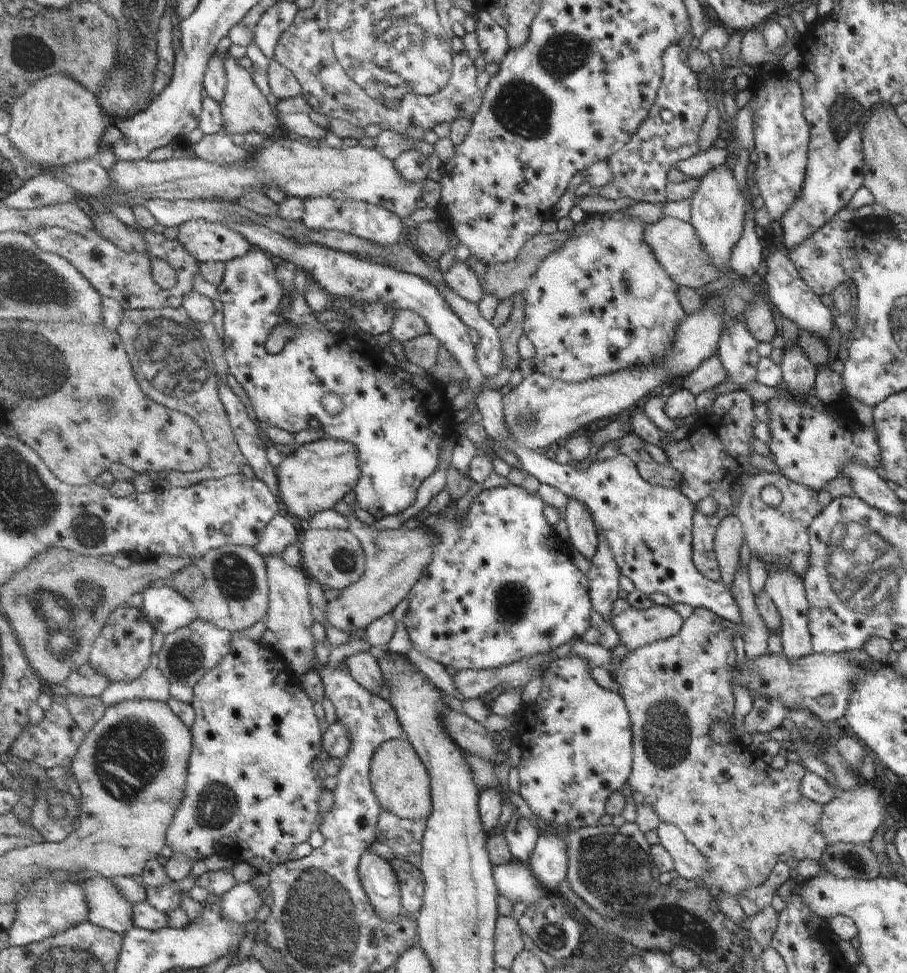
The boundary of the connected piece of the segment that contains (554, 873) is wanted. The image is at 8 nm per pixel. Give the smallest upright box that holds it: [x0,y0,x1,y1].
[527,830,569,893]

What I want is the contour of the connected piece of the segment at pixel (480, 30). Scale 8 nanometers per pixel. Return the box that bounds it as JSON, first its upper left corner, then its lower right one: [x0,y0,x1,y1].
[475,11,511,64]

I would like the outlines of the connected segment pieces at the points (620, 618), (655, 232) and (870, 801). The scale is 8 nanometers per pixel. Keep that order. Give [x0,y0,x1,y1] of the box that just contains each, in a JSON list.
[[609,599,684,652],[645,217,725,290],[817,780,886,845]]

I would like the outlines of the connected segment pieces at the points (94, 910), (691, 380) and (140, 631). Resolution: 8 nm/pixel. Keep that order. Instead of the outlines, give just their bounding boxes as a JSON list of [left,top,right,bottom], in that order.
[[83,873,135,935],[683,353,727,396],[88,604,155,684]]

